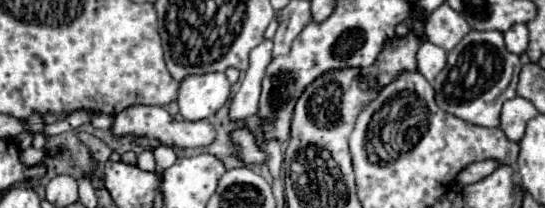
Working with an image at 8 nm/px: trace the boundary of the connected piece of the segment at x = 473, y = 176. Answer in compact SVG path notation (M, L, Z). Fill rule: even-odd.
M483 160L483 162L475 162L471 166L467 166L463 172L459 172L455 184L457 188L463 188L463 186L469 186L469 184L475 184L479 182L481 178L489 176L499 164L495 160Z

